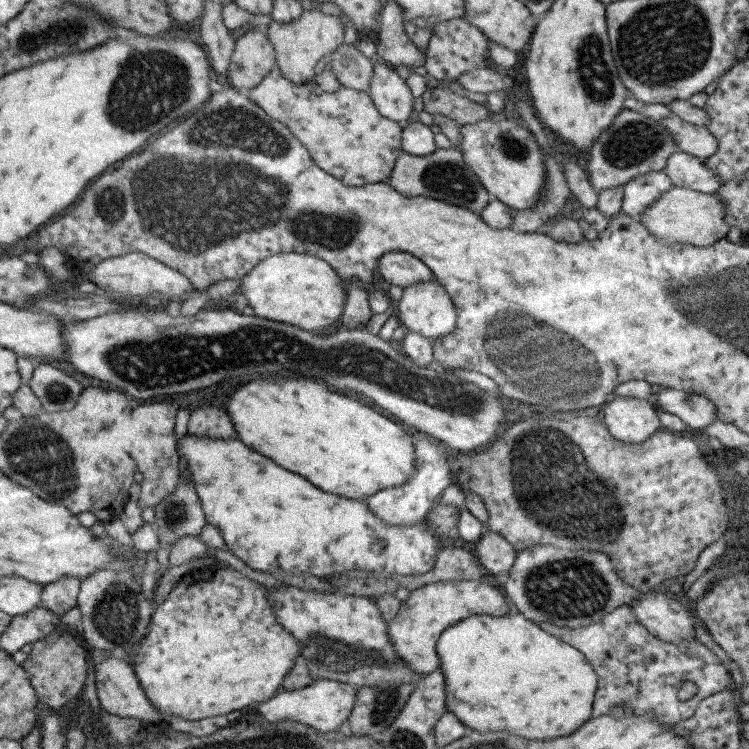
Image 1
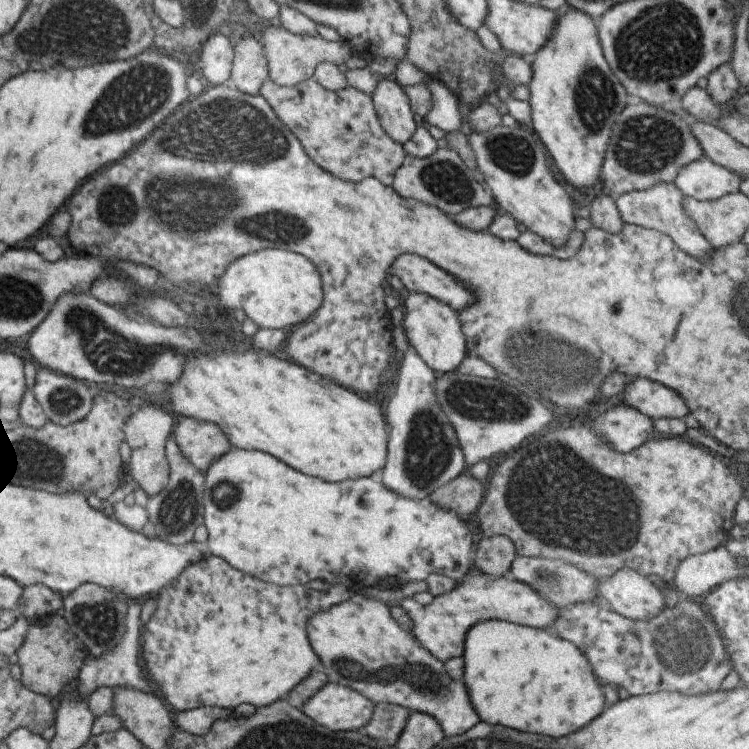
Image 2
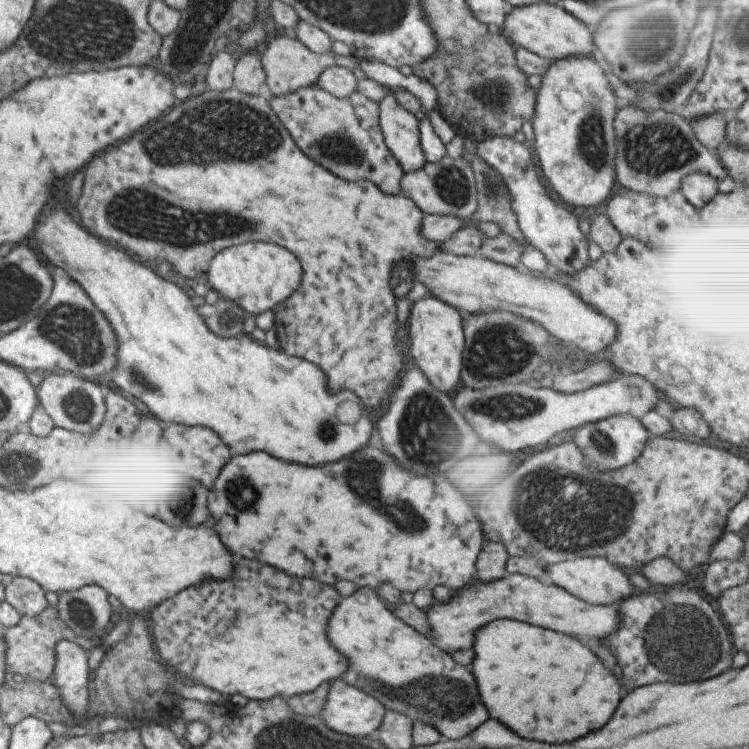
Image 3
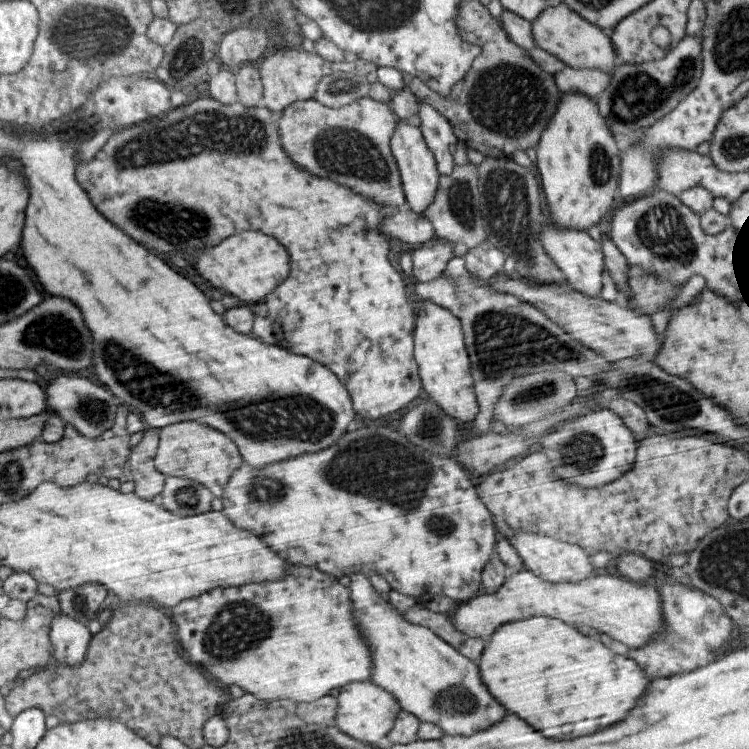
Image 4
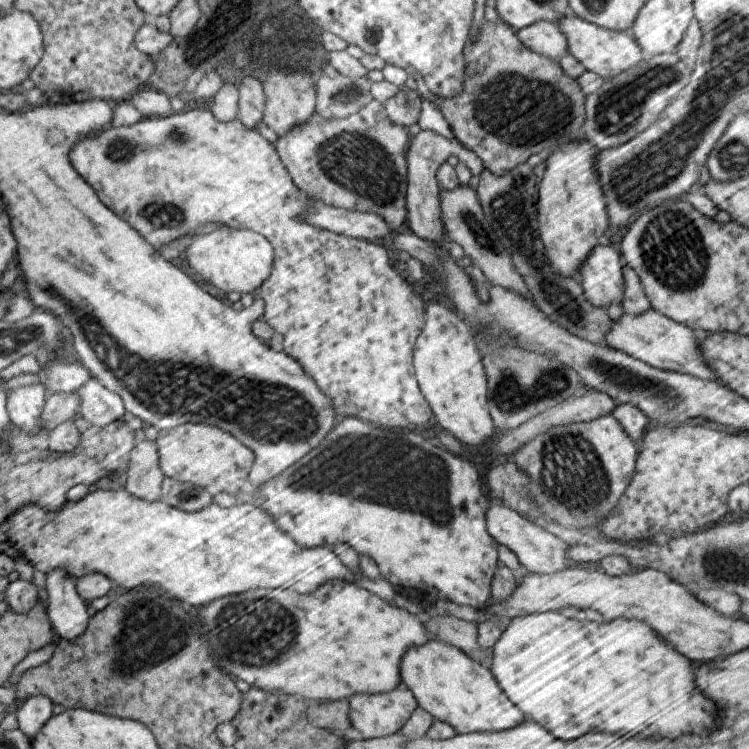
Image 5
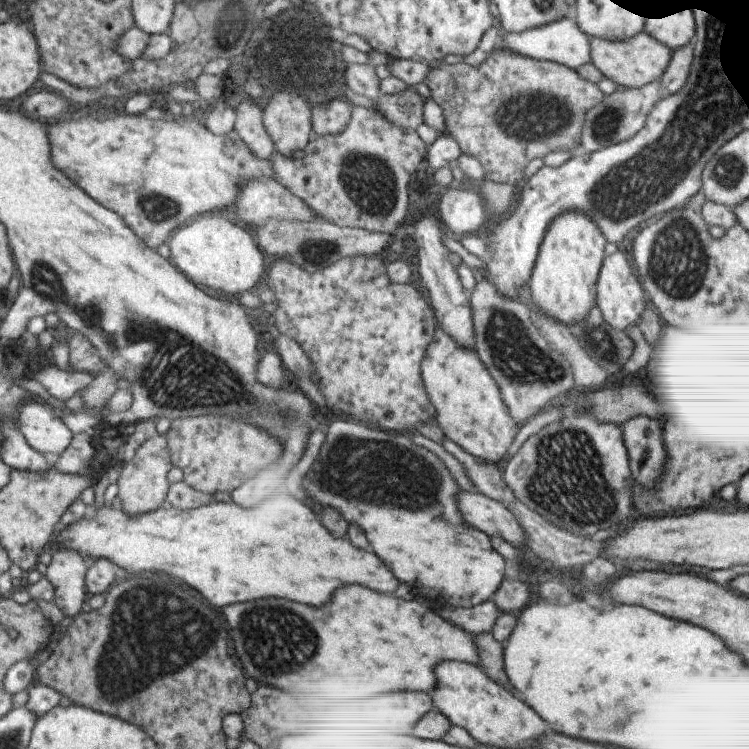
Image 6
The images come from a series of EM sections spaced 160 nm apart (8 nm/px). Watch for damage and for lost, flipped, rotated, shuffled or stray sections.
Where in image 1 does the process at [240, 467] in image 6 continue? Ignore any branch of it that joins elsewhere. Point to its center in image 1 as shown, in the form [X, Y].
[211, 421]

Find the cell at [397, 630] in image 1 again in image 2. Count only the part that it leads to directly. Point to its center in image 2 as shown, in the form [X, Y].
[440, 628]

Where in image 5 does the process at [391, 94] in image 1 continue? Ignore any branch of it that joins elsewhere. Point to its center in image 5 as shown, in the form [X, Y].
[426, 152]

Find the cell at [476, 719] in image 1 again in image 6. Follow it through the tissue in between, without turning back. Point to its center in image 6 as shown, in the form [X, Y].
[619, 676]

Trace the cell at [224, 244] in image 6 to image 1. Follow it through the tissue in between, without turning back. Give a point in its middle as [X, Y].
[301, 290]

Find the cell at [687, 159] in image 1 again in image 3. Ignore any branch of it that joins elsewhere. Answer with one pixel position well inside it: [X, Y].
[698, 188]

